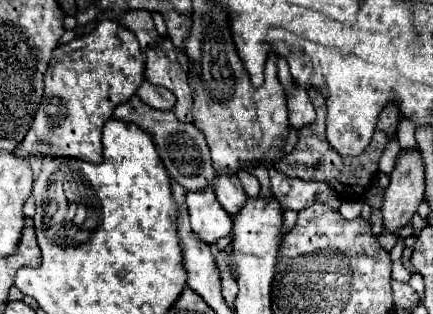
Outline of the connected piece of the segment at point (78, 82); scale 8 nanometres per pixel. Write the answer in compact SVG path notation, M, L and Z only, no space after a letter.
M103 20L91 34L57 46L45 76L43 104L21 148L31 156L77 158L91 164L103 162L101 130L115 106L135 96L143 82L143 52L139 42L119 22Z

